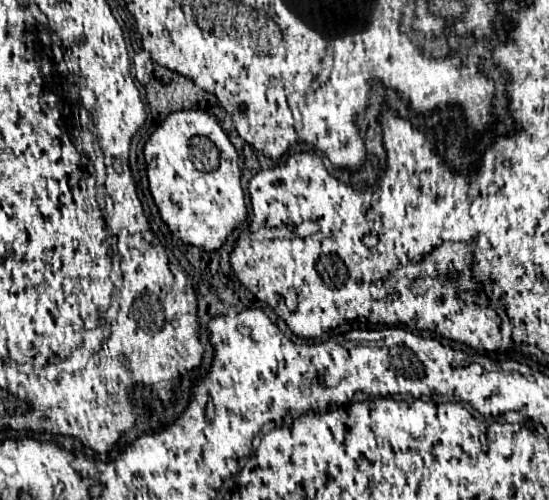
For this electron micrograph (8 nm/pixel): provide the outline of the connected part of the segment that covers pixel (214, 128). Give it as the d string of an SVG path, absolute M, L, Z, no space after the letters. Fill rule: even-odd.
M198 109L170 113L146 141L144 159L152 199L160 211L162 221L180 241L204 251L214 251L226 241L232 229L246 219L238 153L220 122L214 117L208 117L208 113ZM188 149L196 149L194 165L200 171L216 169L220 151L220 167L214 173L200 173L192 165Z

